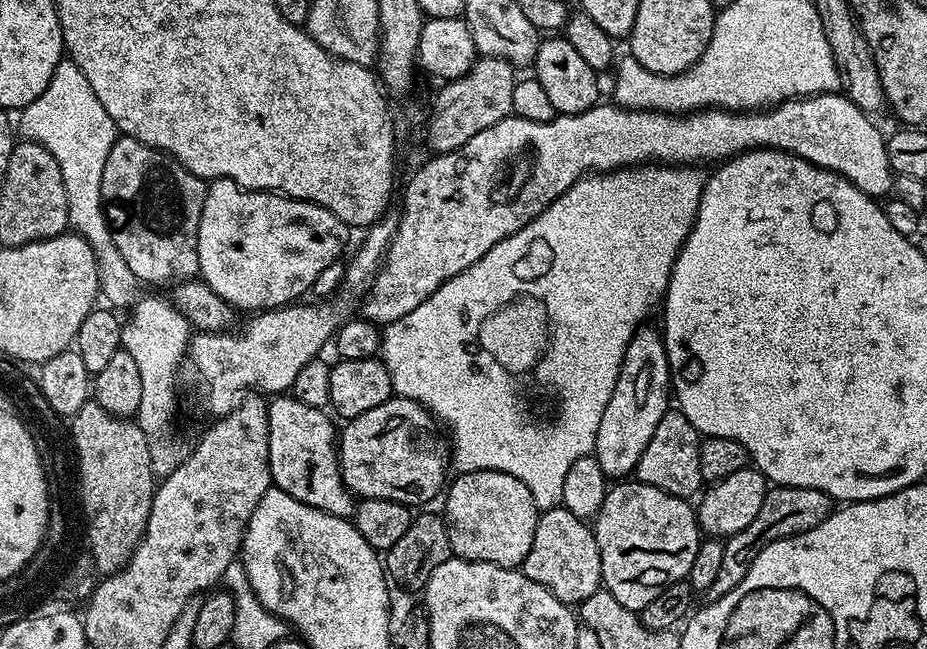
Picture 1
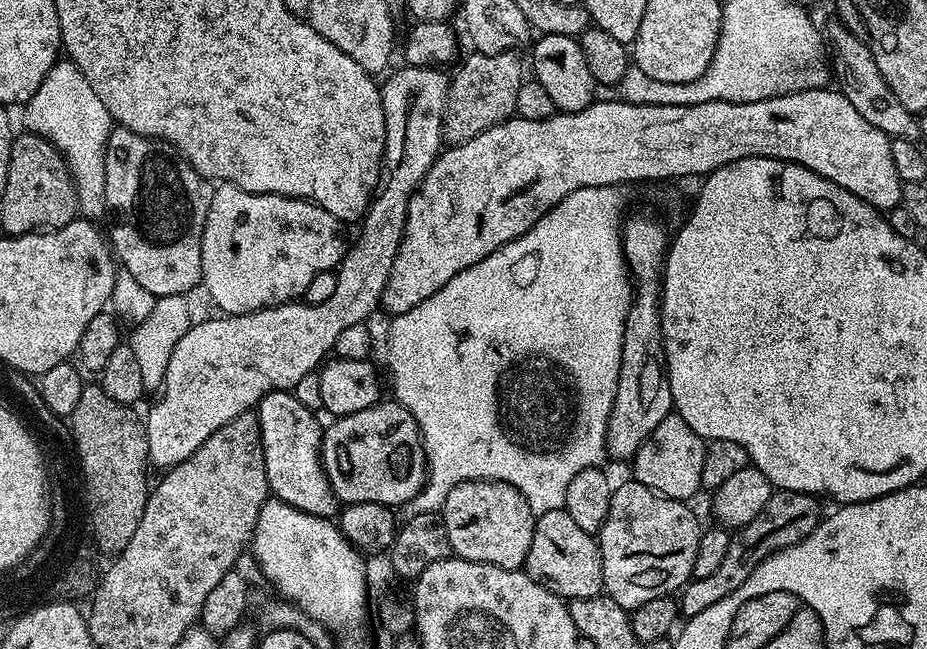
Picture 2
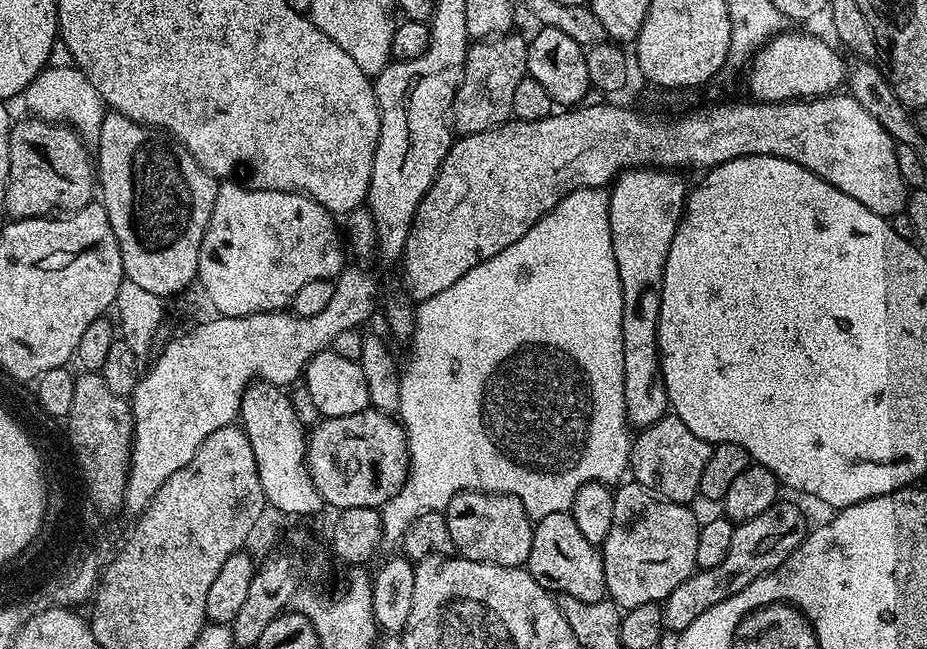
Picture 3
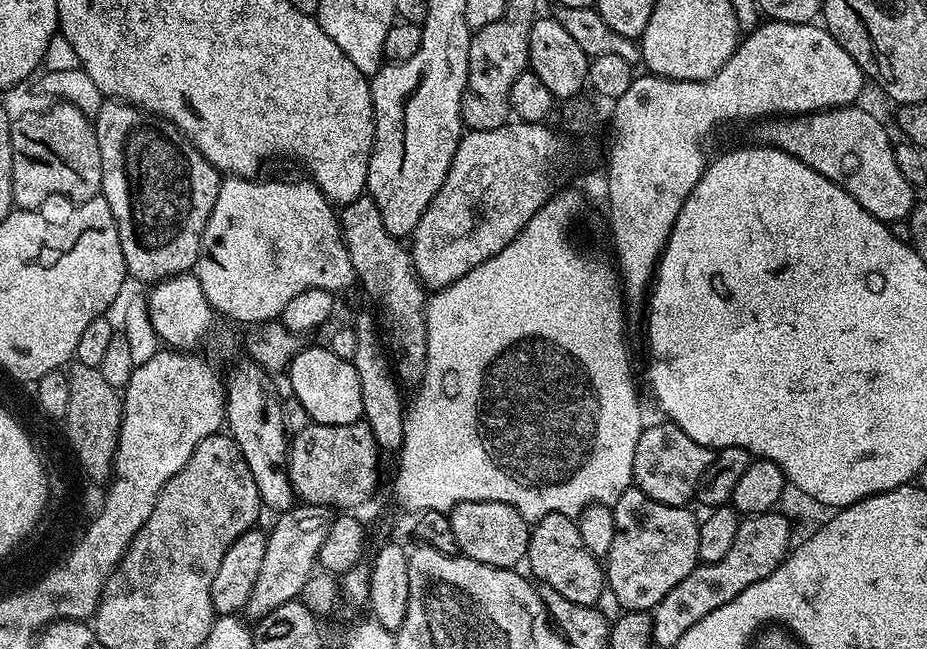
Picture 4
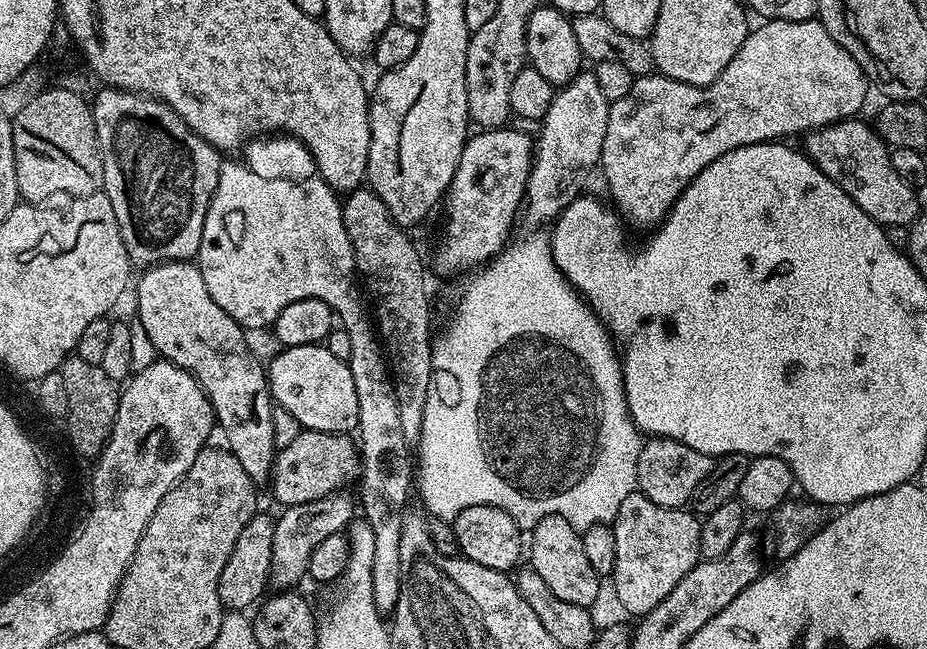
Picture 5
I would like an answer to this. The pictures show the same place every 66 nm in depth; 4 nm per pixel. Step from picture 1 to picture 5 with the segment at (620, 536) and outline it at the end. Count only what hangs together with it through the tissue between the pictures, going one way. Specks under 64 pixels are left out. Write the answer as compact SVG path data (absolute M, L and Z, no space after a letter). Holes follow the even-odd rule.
M638 490L618 506L616 519L611 523L617 549L610 581L617 602L626 611L637 608L637 613L643 614L654 610L690 574L692 567L700 563L700 520L689 512L684 508L658 506Z

